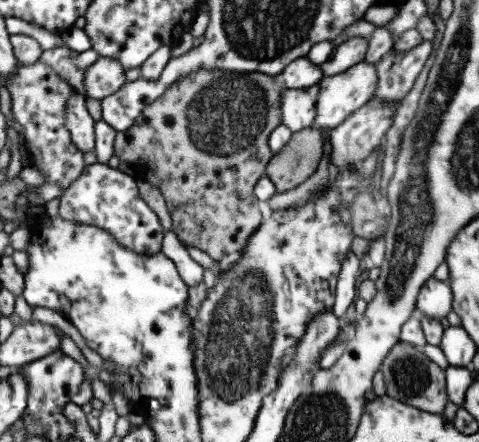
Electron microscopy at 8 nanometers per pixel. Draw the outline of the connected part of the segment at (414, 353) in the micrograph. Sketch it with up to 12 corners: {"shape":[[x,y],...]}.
{"shape":[[400,339],[379,366],[386,396],[427,413],[447,401],[445,374]]}

